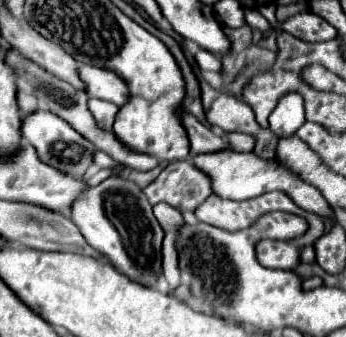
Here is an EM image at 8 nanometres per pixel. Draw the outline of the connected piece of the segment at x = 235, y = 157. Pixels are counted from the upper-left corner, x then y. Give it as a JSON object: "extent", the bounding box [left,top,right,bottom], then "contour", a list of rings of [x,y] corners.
{"extent":[194,148,329,212],"contour":[[[231,148],[219,150],[219,152],[199,154],[194,159],[195,166],[207,176],[211,178],[211,187],[213,192],[225,196],[227,200],[251,200],[261,196],[265,190],[281,190],[281,192],[289,192],[289,196],[293,198],[293,202],[297,202],[297,206],[311,210],[311,212],[329,212],[329,204],[325,204],[325,198],[321,196],[321,192],[317,192],[315,186],[297,180],[297,176],[285,168],[281,162],[277,160],[261,160],[255,152],[235,152]]]}

